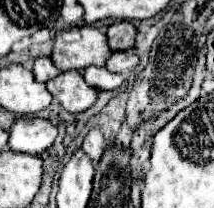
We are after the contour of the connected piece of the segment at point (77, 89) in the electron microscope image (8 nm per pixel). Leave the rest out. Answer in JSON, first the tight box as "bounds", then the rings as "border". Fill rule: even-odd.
{"bounds":[47,71,97,113],"border":[[[65,71],[65,73],[49,79],[47,89],[69,113],[85,111],[97,99],[97,91],[91,89],[91,85],[87,85],[83,81],[79,71]]]}

